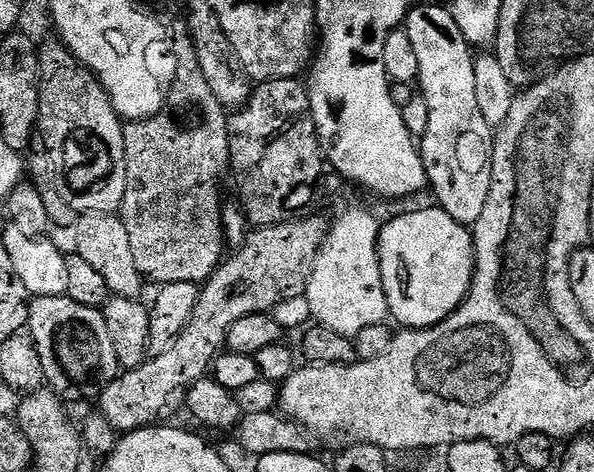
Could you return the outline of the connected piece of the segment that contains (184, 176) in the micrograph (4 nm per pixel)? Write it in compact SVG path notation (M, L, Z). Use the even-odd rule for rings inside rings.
M194 61L177 66L176 79L172 83L172 90L168 93L166 109L152 119L132 121L125 126L124 140L126 141L126 165L128 166L128 184L126 185L126 197L122 204L122 218L126 225L126 233L130 233L130 249L134 249L134 265L138 265L141 276L145 280L153 279L156 285L165 283L194 283L203 285L208 278L216 272L222 260L225 258L226 238L224 230L225 204L220 204L220 186L224 183L224 174L230 171L230 141L228 140L228 121L230 115L224 106L214 97L210 85L202 77L200 67Z

